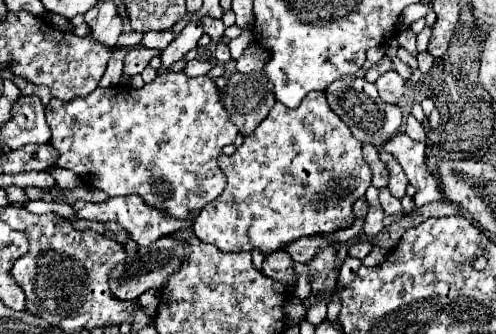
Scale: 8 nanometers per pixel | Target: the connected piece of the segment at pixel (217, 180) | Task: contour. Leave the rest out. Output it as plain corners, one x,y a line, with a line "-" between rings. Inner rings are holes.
170,72
170,74
162,74
156,80
152,80
150,84
146,84
140,90
134,90
128,84
118,84
112,88
96,88
92,94
84,96
84,98
74,98
70,102
64,100
56,100
52,98
46,106
46,122
52,130
52,148
58,152
56,158
56,166
72,170
84,184
90,184
92,188
98,188
102,192
106,192
108,196
126,196
126,194
138,194
148,206
156,206
158,210
164,210
166,214
172,214
174,218
186,218
190,210
202,210
208,202
216,200
224,188
226,188
226,178
222,174
222,170
218,170
218,156
222,154
222,148
226,144
232,144
234,138
238,136
236,126
232,126
228,122
228,116
224,114
222,104
218,102
218,94
216,94
216,84
212,78
208,76
198,76
198,78
188,78
184,72

